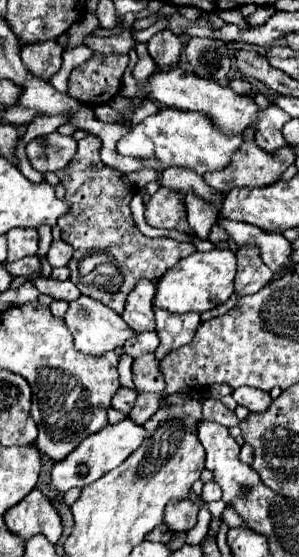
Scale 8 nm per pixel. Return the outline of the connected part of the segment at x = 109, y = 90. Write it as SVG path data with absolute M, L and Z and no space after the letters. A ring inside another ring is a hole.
M95 54L91 60L73 68L67 94L85 100L113 100L121 88L123 72L129 66L129 56Z

